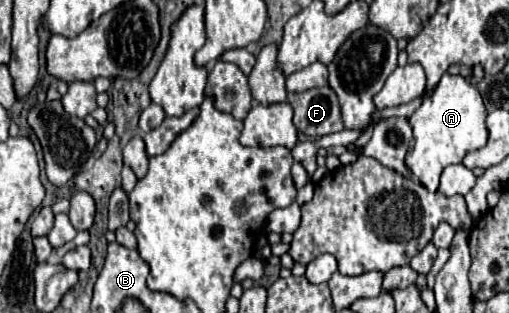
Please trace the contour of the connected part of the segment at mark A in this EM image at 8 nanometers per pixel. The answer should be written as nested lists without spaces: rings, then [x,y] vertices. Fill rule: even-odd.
[[[444,74],[434,94],[422,102],[422,106],[408,118],[414,140],[406,154],[406,164],[416,180],[420,180],[428,192],[438,190],[440,174],[446,166],[462,162],[462,158],[478,150],[488,140],[486,130],[486,108],[480,92],[462,74]]]

